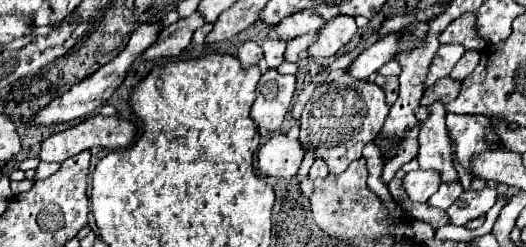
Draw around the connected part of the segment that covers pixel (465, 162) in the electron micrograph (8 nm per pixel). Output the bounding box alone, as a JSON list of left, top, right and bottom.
[446,114,500,180]

